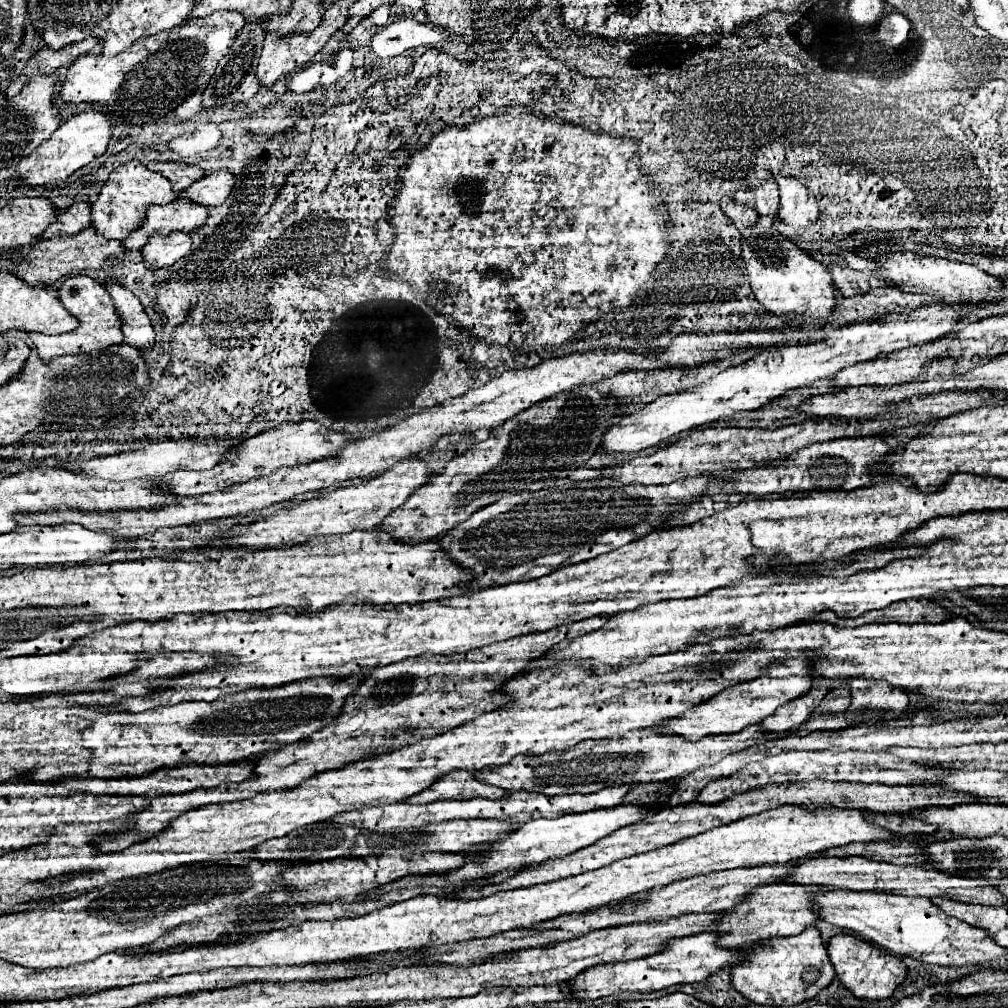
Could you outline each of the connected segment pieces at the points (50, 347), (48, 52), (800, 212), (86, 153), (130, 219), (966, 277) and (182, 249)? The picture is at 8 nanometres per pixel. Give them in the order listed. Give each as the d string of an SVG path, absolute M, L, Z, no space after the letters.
M76 275L70 277L62 283L60 287L60 301L62 305L80 319L80 327L72 333L66 335L58 335L58 337L46 337L42 333L30 333L30 339L34 341L38 355L42 357L42 361L52 363L54 359L62 357L62 355L78 355L78 353L90 353L90 351L98 351L98 349L106 349L110 345L122 343L124 335L122 335L122 319L118 319L114 301L106 289L106 285L100 279L92 279L86 275Z
M86 37L84 41L78 41L78 43L70 43L58 51L52 51L52 49L42 49L38 51L24 67L22 75L20 75L20 81L15 80L10 83L6 90L7 97L13 97L18 94L26 81L34 75L52 75L56 71L60 71L62 67L66 67L68 63L72 63L76 57L80 55L88 55L92 53L92 49L98 45L100 41L96 37Z
M778 177L776 183L780 189L778 217L794 229L806 229L814 225L820 217L816 197L796 179Z
M92 109L76 113L68 121L64 121L54 131L54 135L48 141L44 141L32 155L20 161L20 165L12 173L12 179L20 179L26 187L38 187L50 181L68 179L76 169L88 165L94 157L102 155L106 151L108 141L110 141L110 123L102 111Z
M128 161L126 165L118 167L110 179L104 183L100 195L92 203L92 227L104 237L104 239L116 239L124 241L130 233L134 233L138 227L142 227L146 219L146 207L152 203L170 203L174 201L176 195L172 191L172 183L146 169L142 163Z
M890 253L880 257L884 265L884 277L892 285L900 287L906 293L924 293L934 295L942 299L996 299L1002 291L1002 279L992 277L984 271L980 271L974 265L968 263L954 263L948 259L936 259L936 257L922 257L916 253Z
M174 231L166 237L152 235L148 243L142 247L144 263L148 269L162 269L162 267L172 267L178 259L182 259L192 247L192 237L190 233L184 231Z

